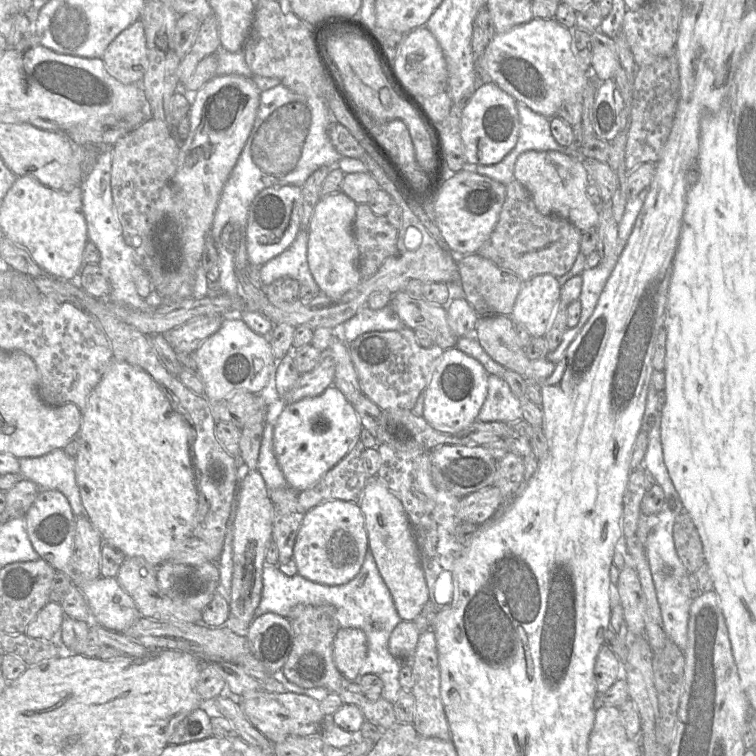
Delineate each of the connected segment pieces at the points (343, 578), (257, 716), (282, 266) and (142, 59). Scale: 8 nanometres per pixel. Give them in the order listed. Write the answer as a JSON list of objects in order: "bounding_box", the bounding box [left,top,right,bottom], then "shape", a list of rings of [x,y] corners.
[{"bounding_box":[293,500,368,585],"shape":[[[326,500],[306,512],[293,547],[297,573],[322,585],[342,585],[360,571],[368,551],[364,517],[357,503]]]},{"bounding_box":[240,690,325,743],"shape":[[[264,690],[247,692],[241,696],[240,707],[250,721],[272,743],[283,741],[290,735],[319,735],[325,715],[318,701],[306,695],[291,692],[274,693]]]},{"bounding_box":[259,229,322,296],"shape":[[[301,229],[291,246],[259,268],[261,282],[269,286],[281,277],[291,277],[308,286],[315,296],[322,293],[309,269],[307,260],[308,229]]]},{"bounding_box":[101,19,148,84],"shape":[[[138,19],[108,45],[101,57],[109,73],[123,84],[140,83],[148,68],[144,26]]]}]

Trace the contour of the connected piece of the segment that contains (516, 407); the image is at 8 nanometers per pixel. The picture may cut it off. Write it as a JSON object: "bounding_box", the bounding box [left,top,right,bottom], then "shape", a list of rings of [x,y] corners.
{"bounding_box":[478,376,522,422],"shape":[[[488,376],[487,397],[478,414],[481,422],[516,422],[522,418],[519,399],[499,376]]]}

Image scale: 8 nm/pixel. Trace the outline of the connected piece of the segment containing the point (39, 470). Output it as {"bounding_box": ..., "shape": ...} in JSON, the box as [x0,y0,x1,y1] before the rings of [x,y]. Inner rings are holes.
{"bounding_box":[19,449,85,517],"shape":[[[63,449],[40,457],[19,459],[20,475],[36,483],[40,490],[56,489],[69,501],[76,517],[85,515],[75,476],[75,460]]]}

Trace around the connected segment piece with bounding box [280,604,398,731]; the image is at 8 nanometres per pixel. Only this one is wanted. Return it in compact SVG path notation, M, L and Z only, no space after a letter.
M298 604L290 611L287 618L291 624L293 642L289 656L280 672L287 681L301 688L322 687L330 693L336 693L343 704L357 706L365 720L375 724L381 731L386 731L398 721L393 703L382 697L377 700L368 699L358 682L346 679L335 666L333 641L340 626L334 606Z

